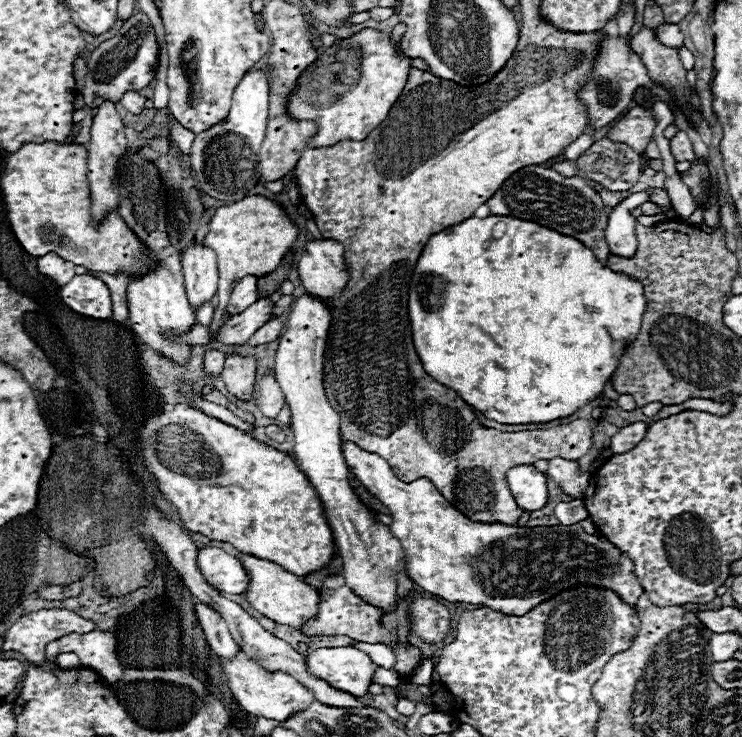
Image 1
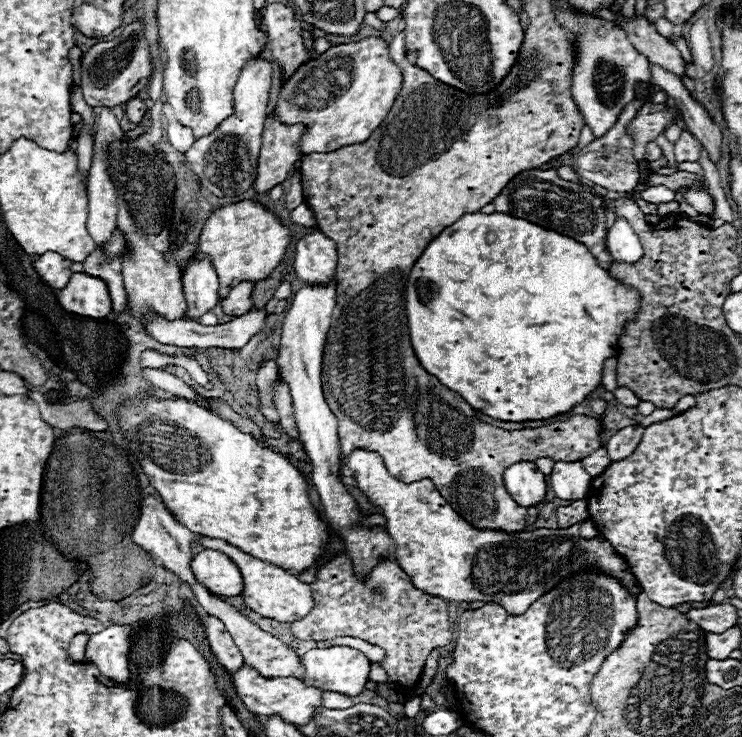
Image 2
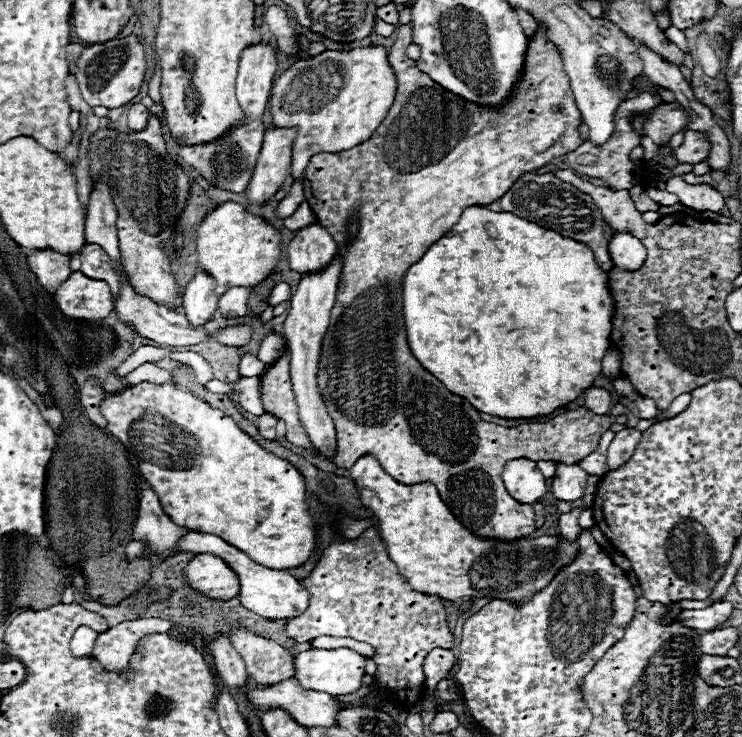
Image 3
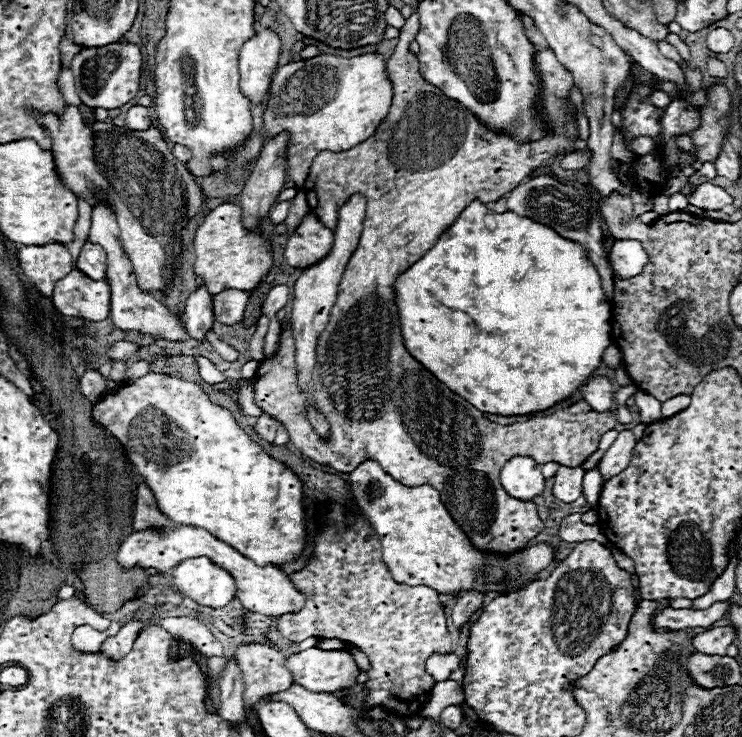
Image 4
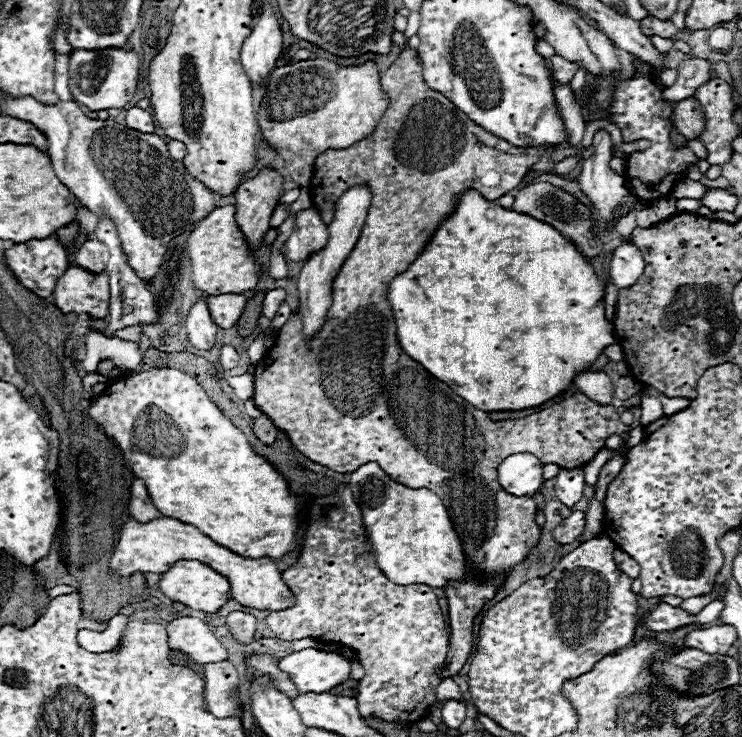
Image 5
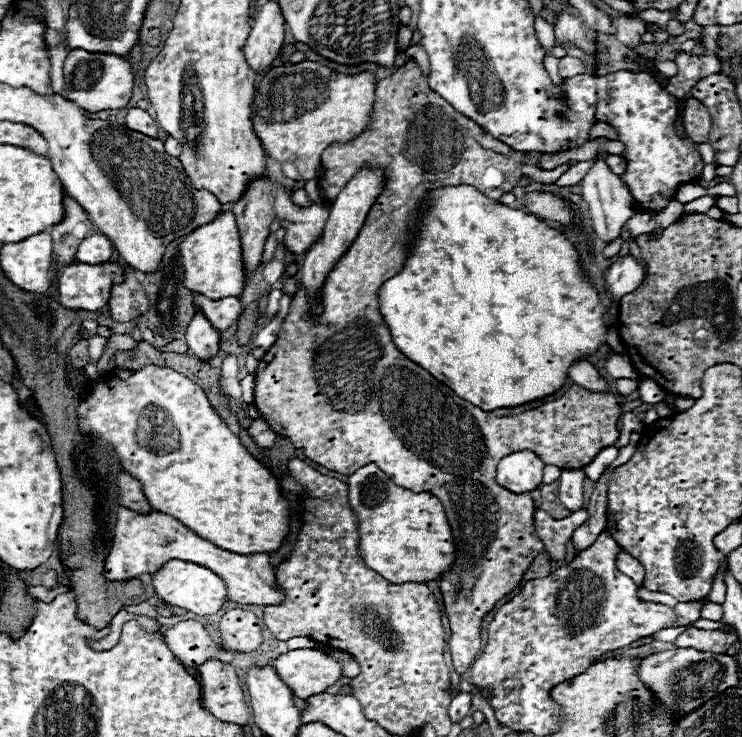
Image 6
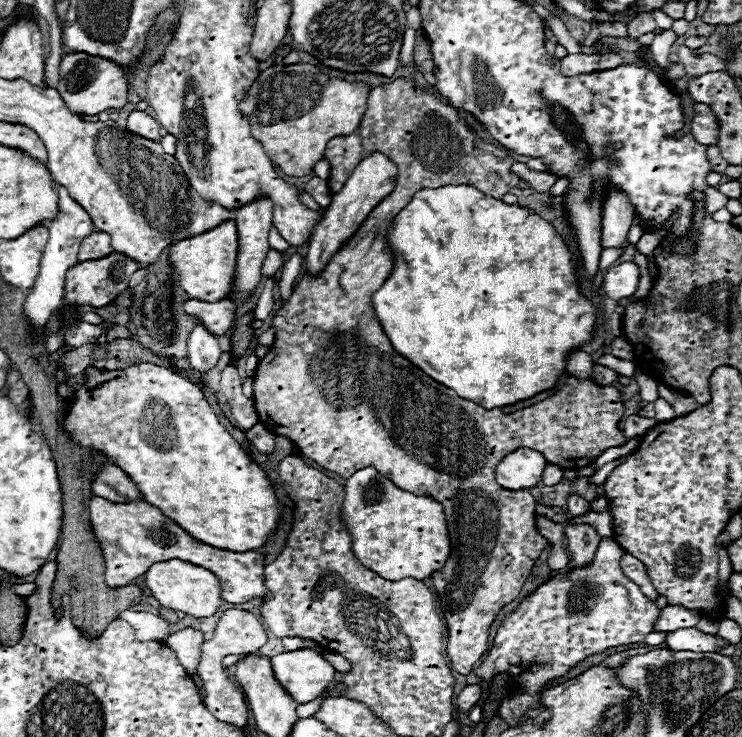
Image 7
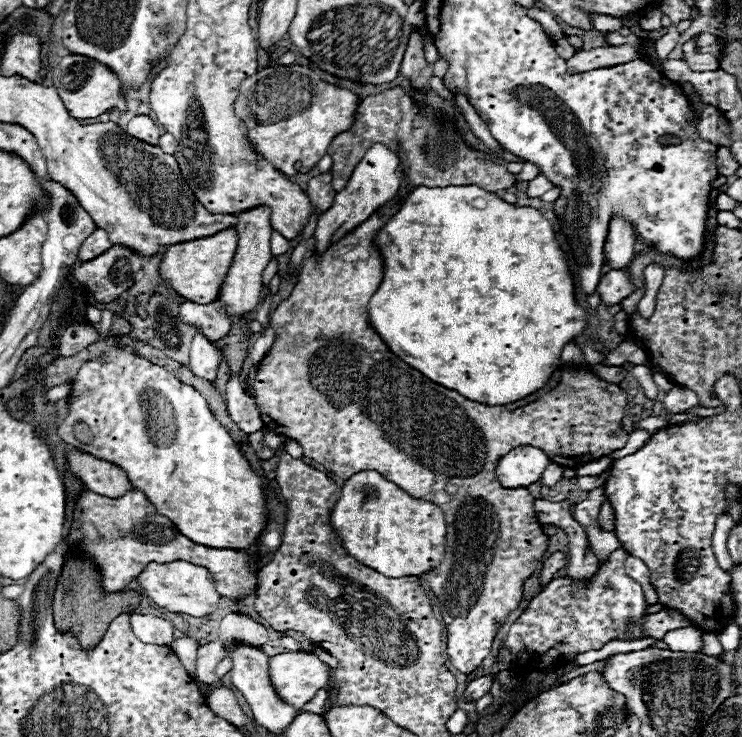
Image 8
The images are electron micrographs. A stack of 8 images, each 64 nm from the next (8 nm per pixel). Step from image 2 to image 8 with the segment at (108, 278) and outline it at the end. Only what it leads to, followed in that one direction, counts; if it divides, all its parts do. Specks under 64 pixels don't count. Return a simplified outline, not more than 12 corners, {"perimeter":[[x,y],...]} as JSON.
{"perimeter":[[98,228],[84,240],[78,258],[92,260],[106,252],[112,242]]}

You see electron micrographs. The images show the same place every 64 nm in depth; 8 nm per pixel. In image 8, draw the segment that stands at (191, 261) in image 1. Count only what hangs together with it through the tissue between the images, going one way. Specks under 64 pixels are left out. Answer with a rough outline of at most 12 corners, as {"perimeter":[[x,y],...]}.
{"perimeter":[[200,332],[190,348],[190,372],[216,380],[222,352]]}

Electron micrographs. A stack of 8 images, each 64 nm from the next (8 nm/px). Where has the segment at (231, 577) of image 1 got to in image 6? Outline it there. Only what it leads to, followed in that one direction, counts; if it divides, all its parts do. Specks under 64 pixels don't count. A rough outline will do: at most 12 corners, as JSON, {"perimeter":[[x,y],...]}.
{"perimeter":[[170,560],[152,574],[164,602],[198,616],[226,598],[220,576]]}

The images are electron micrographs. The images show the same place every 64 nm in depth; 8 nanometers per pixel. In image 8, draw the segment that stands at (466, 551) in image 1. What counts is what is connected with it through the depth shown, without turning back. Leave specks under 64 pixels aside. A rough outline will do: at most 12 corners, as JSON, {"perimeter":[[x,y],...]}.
{"perimeter":[[376,470],[344,482],[330,524],[388,578],[444,556],[440,508]]}

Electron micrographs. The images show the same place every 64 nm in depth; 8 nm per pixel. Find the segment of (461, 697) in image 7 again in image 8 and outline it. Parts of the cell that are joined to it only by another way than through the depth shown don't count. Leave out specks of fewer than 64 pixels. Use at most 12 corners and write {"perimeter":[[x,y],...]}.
{"perimeter":[[494,676],[472,680],[466,698],[478,700],[490,690]]}

